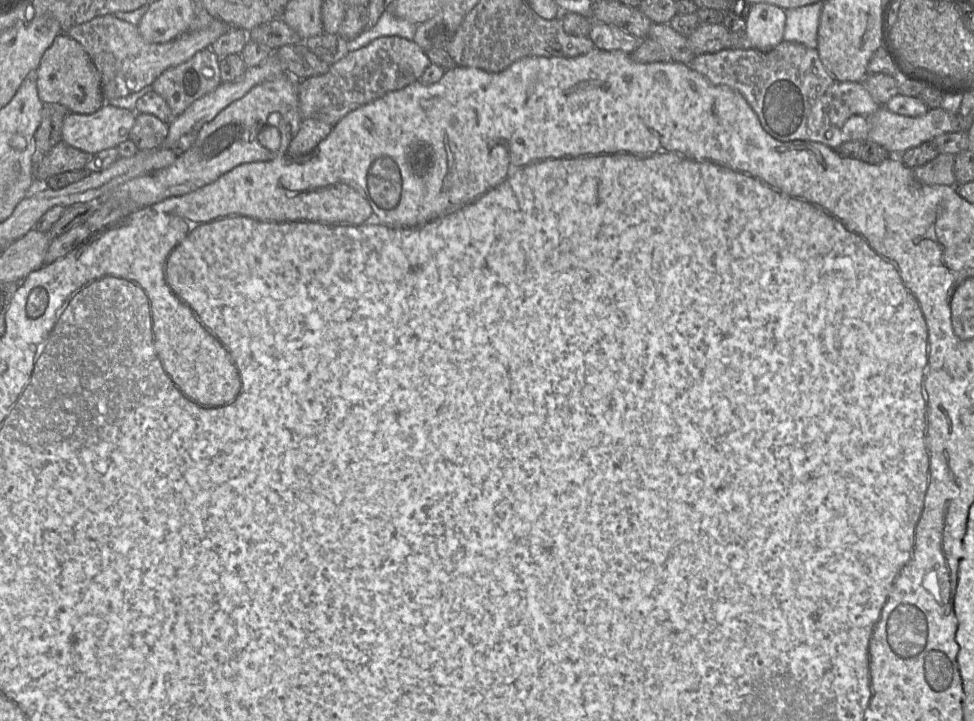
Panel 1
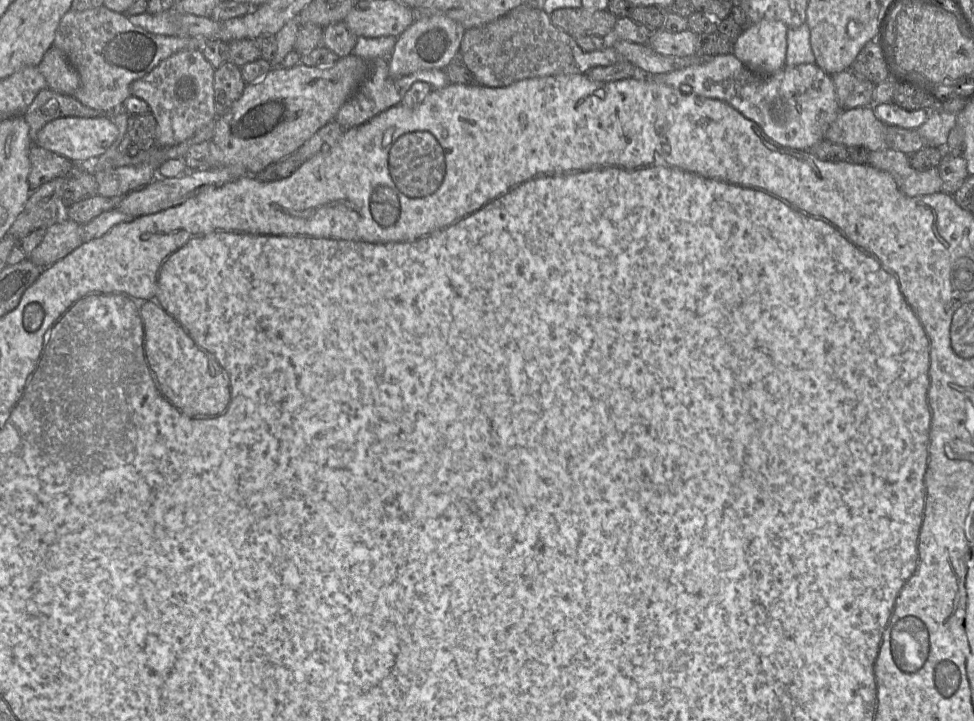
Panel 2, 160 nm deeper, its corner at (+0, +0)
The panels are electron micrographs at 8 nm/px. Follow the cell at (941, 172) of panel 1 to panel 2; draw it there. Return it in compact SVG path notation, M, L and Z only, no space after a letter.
M886 148L869 153L868 165L890 174L899 190L908 197L926 196L942 192L942 179L938 168L926 171L914 170L909 156Z

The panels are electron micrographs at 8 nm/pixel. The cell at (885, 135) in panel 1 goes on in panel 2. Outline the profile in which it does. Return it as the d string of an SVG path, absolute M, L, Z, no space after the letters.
M874 107L842 110L825 134L825 140L849 147L860 146L868 151L888 148L888 126L874 113Z

